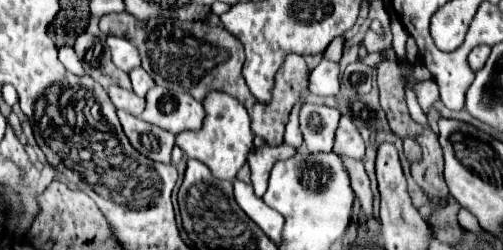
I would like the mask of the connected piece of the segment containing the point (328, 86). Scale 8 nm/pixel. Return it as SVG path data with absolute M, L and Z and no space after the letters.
M322 59L320 65L310 73L310 93L320 97L334 97L340 89L340 77L338 77L338 63Z

